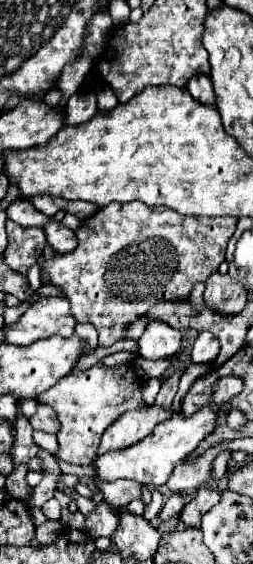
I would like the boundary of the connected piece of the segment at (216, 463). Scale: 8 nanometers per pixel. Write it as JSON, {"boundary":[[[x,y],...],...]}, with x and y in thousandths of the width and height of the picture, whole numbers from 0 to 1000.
{"boundary":[[[877,800],[846,817],[838,817],[838,849],[846,853],[870,853],[885,842],[893,842],[893,828],[901,828],[901,817],[909,817],[909,800]]]}

